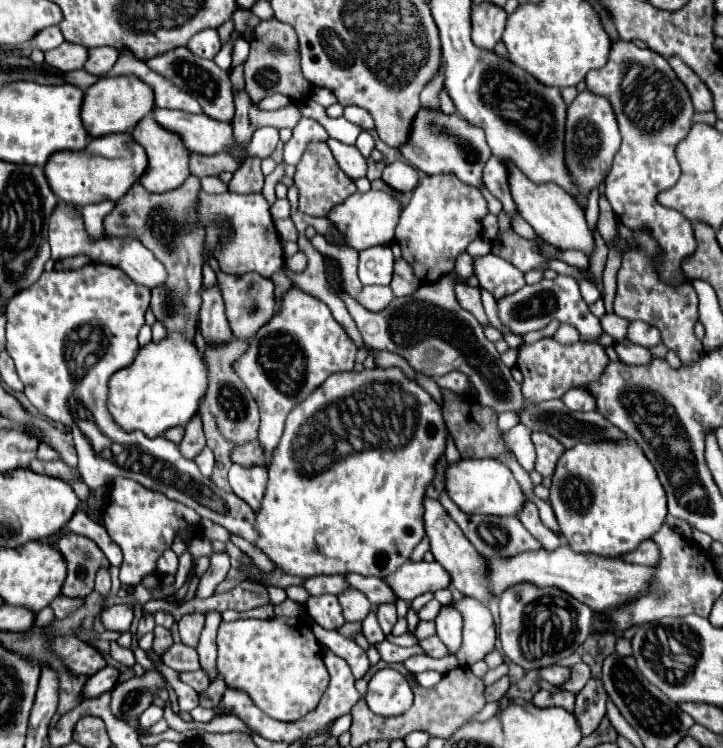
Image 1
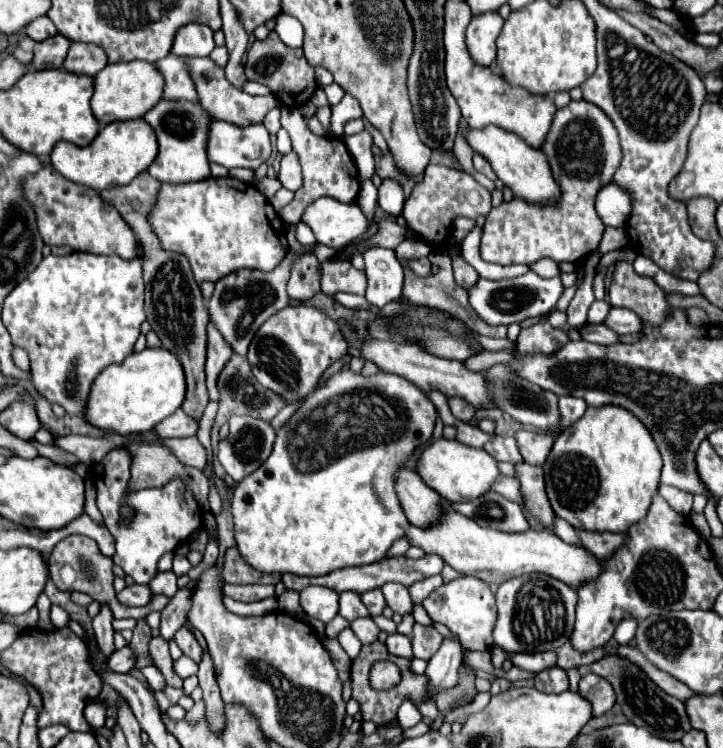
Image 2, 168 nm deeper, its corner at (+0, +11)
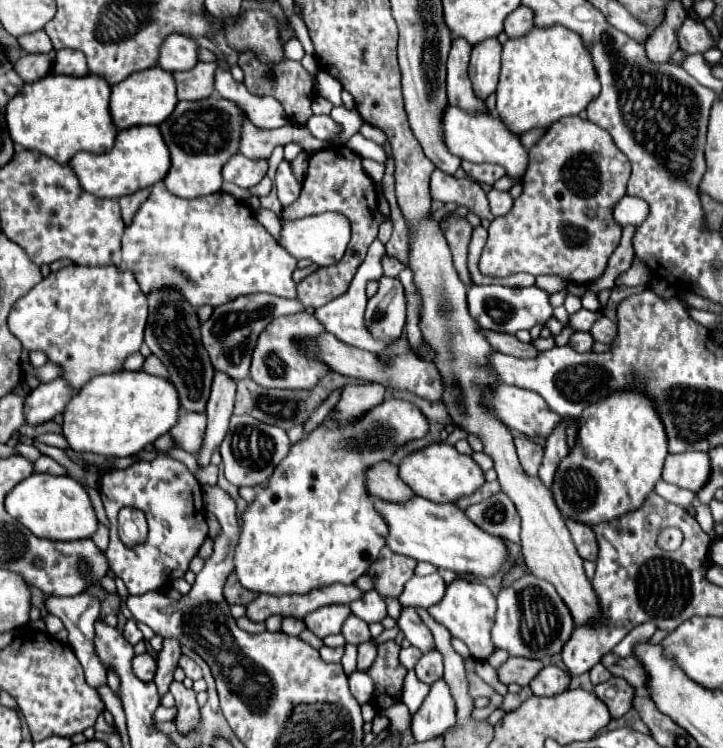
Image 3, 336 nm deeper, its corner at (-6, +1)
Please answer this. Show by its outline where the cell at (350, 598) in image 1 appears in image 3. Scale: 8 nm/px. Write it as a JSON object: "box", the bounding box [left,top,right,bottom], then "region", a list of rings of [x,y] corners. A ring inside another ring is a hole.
{"box":[342,614,372,646],"region":[[[350,614],[348,620],[344,622],[342,626],[342,636],[346,638],[346,644],[352,644],[352,646],[360,646],[362,642],[368,642],[372,636],[368,632],[368,624],[362,622],[358,616]]]}

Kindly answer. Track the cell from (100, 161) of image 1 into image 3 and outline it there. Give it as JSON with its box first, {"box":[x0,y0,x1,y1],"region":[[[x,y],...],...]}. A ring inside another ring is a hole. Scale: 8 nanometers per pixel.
{"box":[70,126,170,198],"region":[[[134,126],[118,132],[116,144],[110,152],[78,152],[70,160],[70,166],[76,170],[76,176],[86,192],[100,198],[120,198],[164,180],[170,170],[170,152],[158,126]]]}

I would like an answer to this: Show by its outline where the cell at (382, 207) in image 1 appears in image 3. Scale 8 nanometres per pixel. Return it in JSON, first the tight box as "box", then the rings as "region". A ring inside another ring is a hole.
{"box":[276,212,350,266],"region":[[[322,212],[300,220],[282,220],[280,224],[282,230],[280,230],[280,238],[276,240],[278,246],[282,246],[296,260],[308,258],[318,266],[330,266],[338,262],[344,256],[346,246],[350,242],[350,222],[346,216],[336,212]]]}

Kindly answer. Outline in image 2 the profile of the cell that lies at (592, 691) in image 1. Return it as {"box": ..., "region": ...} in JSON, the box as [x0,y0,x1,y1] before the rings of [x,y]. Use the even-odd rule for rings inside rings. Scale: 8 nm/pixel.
{"box":[580,674,616,716],"region":[[[586,674],[582,680],[580,680],[580,696],[588,698],[590,704],[592,704],[592,716],[602,716],[606,714],[614,702],[616,702],[616,696],[614,696],[614,690],[612,686],[608,684],[608,680],[600,678],[598,674]]]}

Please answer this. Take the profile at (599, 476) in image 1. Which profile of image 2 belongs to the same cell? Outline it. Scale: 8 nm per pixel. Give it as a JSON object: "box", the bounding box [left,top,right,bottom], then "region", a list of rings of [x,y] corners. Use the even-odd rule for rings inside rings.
{"box":[544,408,662,532],"region":[[[588,408],[588,412],[556,436],[554,448],[544,462],[546,494],[556,516],[570,522],[576,530],[588,532],[628,532],[628,528],[646,518],[654,494],[660,486],[662,458],[640,420],[622,408]]]}

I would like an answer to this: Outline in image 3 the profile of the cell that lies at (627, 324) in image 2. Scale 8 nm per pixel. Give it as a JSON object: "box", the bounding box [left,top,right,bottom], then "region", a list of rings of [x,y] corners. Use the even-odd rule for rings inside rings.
{"box":[590,316,616,344],"region":[[[606,316],[598,318],[598,322],[594,322],[594,326],[590,328],[590,334],[596,342],[604,342],[604,344],[610,344],[610,338],[614,338],[616,334],[616,322],[608,320]]]}

